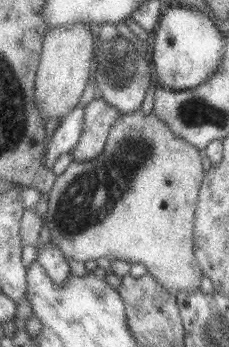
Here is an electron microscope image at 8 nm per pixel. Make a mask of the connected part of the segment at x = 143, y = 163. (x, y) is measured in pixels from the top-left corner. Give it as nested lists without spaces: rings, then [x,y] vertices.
[[[140,109],[133,113],[122,114],[108,131],[105,149],[101,155],[91,161],[81,163],[72,161],[67,170],[59,177],[56,177],[55,183],[48,193],[48,210],[44,218],[44,223],[50,226],[50,241],[61,250],[67,262],[79,261],[79,263],[85,263],[86,261],[91,261],[91,259],[105,258],[110,261],[127,261],[127,263],[131,264],[141,263],[141,265],[145,265],[147,273],[167,293],[172,293],[176,296],[178,293],[191,293],[196,289],[200,289],[201,277],[204,275],[194,256],[194,211],[196,210],[198,191],[203,183],[206,165],[206,160],[201,158],[200,149],[193,147],[193,145],[181,138],[177,138],[171,129],[157,116],[151,114],[145,117]]]

